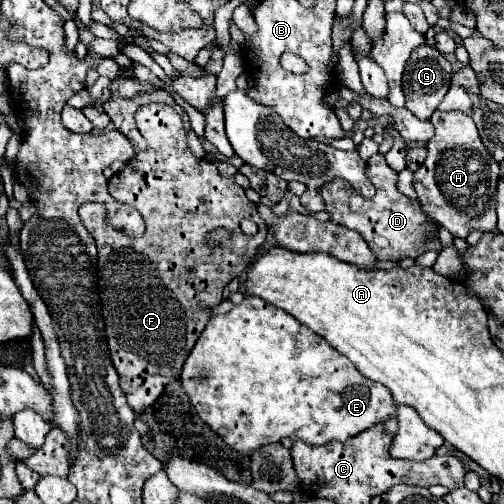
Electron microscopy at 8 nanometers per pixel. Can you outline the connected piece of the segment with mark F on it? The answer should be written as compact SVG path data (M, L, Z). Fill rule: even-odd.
M160 103L144 105L136 113L136 123L138 131L144 135L150 147L146 151L140 151L132 161L126 163L122 171L118 171L108 181L108 191L118 201L128 203L140 211L146 223L146 233L140 239L130 239L128 235L114 231L110 225L104 223L104 203L84 203L78 213L98 245L98 287L110 357L120 375L120 387L130 407L140 413L160 397L160 393L172 379L180 377L190 349L212 317L212 307L224 301L224 287L232 279L240 277L246 271L250 259L256 257L256 251L262 245L268 227L258 215L256 205L248 201L244 189L238 187L232 177L222 177L216 171L214 163L198 159L190 153L190 149L186 147L186 131L182 127L182 119L172 107ZM242 219L252 219L258 225L258 233L252 237L244 235L240 231ZM216 229L230 231L230 237L224 243L210 247L206 243L208 233ZM200 303L206 303L208 309L200 309Z

